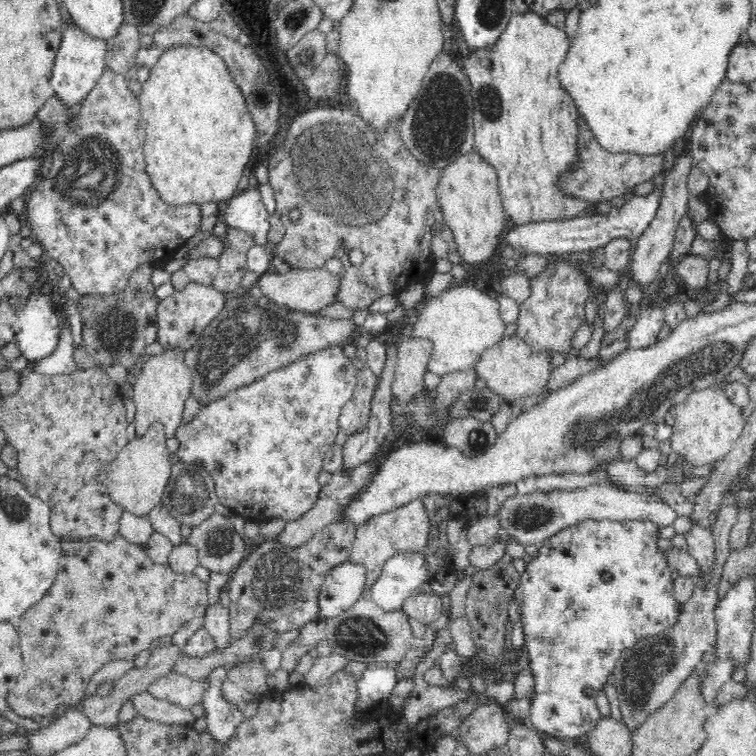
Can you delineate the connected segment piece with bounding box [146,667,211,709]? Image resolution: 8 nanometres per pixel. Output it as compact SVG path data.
M176 667L150 684L146 692L156 698L191 709L196 704L203 704L204 694L210 685L211 680L207 676L192 678L177 670Z

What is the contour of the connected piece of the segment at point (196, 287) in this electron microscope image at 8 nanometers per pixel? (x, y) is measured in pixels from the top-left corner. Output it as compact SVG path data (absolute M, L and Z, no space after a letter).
M190 280L180 290L174 290L171 296L159 300L156 304L156 340L164 349L178 346L185 351L194 344L198 334L220 312L227 295L217 291L212 285Z

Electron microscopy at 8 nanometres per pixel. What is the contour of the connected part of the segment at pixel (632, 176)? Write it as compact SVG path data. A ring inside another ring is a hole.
M579 108L576 110L574 127L576 127L576 154L566 164L566 168L556 174L555 188L560 195L595 206L598 202L610 202L616 196L624 197L626 192L633 191L636 186L653 181L658 174L663 174L666 166L664 150L656 154L608 152L598 142L592 127Z

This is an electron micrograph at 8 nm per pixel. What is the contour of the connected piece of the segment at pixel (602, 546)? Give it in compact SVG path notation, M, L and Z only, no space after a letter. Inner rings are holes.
M589 519L573 526L568 526L560 530L556 535L552 535L543 540L538 545L538 554L533 556L530 562L527 562L522 570L521 581L515 589L513 598L520 609L520 622L522 622L522 640L525 644L525 655L528 657L528 667L532 671L534 678L534 698L530 704L529 718L537 730L544 737L550 736L556 739L565 739L567 742L585 739L586 735L594 730L594 727L601 719L600 712L596 706L596 696L598 692L605 690L608 676L614 673L617 668L618 659L624 650L631 649L638 640L642 638L660 637L672 631L674 625L677 625L679 616L682 614L683 605L675 595L675 580L672 578L672 568L668 565L668 556L664 549L658 546L658 540L662 526L648 519L625 519L618 521L593 520Z

